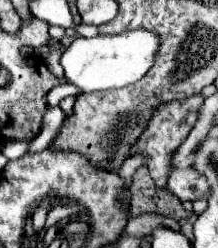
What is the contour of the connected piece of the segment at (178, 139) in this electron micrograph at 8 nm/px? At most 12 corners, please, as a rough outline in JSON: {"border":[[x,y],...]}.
{"border":[[200,95],[164,103],[132,147],[148,153],[156,187],[166,189],[172,155],[188,137]]}

